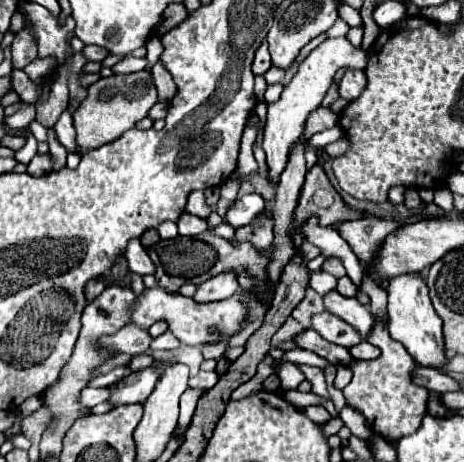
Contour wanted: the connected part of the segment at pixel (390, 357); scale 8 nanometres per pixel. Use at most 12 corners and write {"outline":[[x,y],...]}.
{"outline":[[376,321],[382,355],[354,361],[342,393],[388,443],[412,435],[428,389],[402,343]]}

